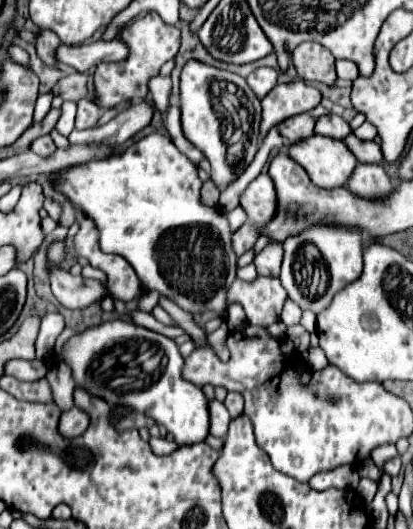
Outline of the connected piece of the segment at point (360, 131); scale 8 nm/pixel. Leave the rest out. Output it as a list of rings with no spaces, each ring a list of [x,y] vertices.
[[[365,121],[360,127],[353,131],[353,135],[355,135],[357,139],[361,139],[361,141],[371,141],[371,139],[375,139],[375,127]]]

